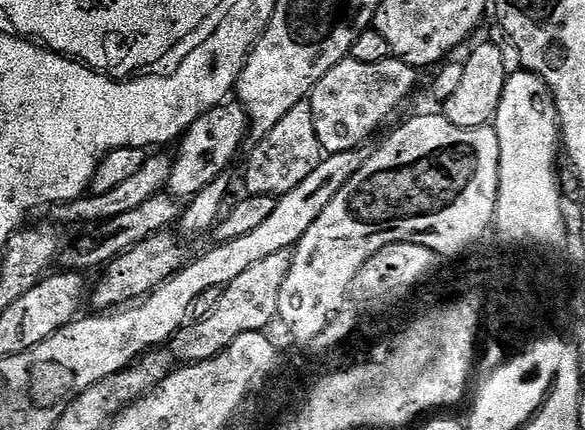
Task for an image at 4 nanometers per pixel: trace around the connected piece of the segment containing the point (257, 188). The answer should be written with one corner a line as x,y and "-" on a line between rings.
308,100
295,104
262,142
256,143
249,154
249,163
245,166
246,195
271,196
278,199
282,194
291,192
291,188
299,188
315,168
319,168
323,151
319,144
319,136
315,132
315,116
311,112

